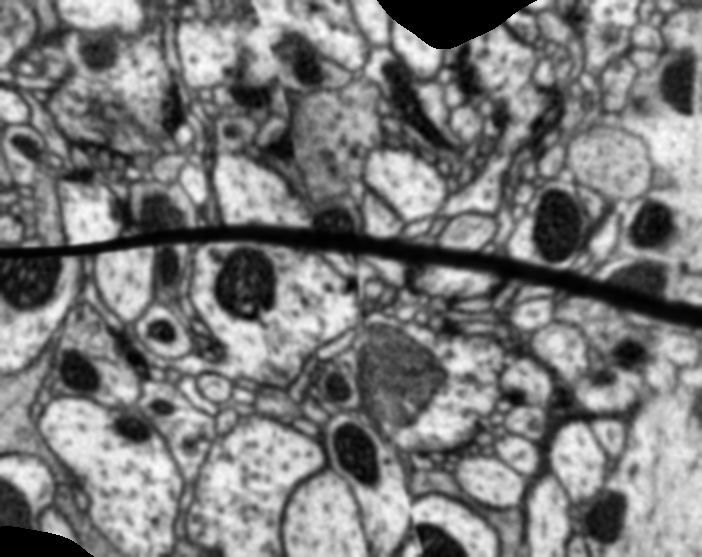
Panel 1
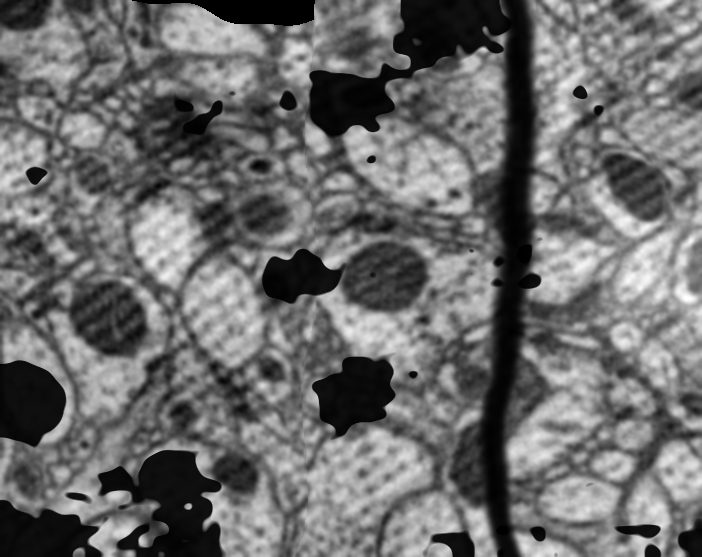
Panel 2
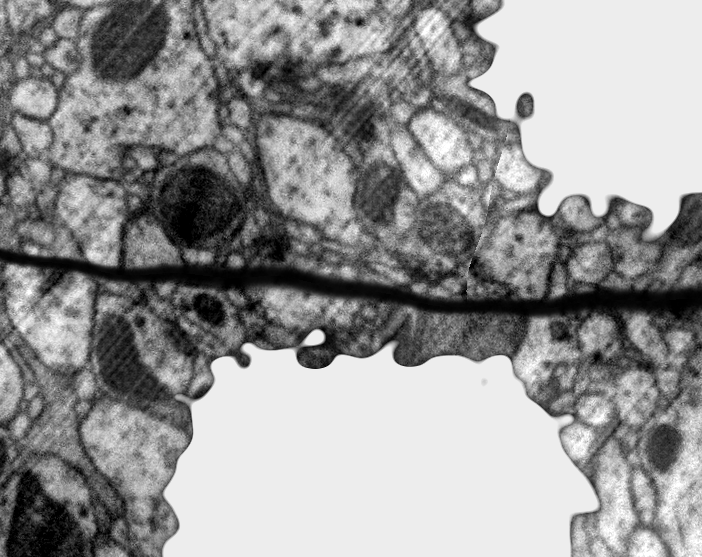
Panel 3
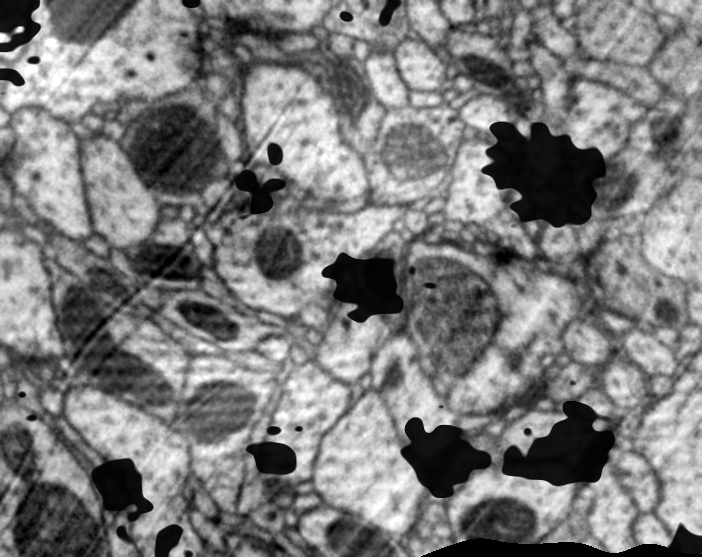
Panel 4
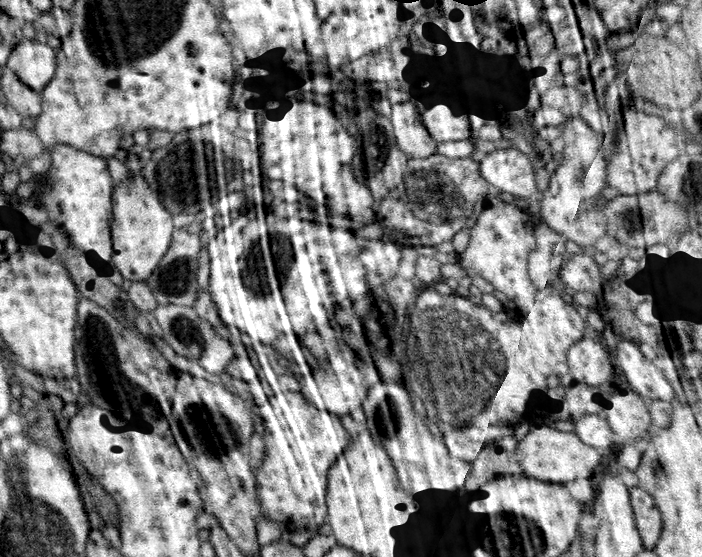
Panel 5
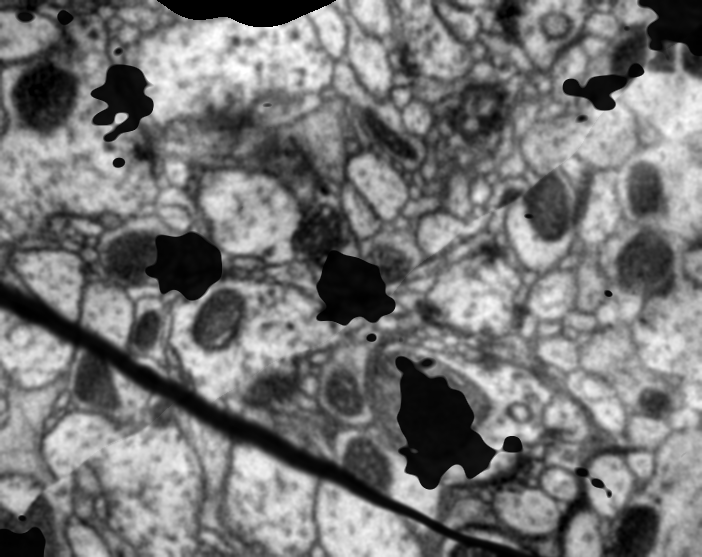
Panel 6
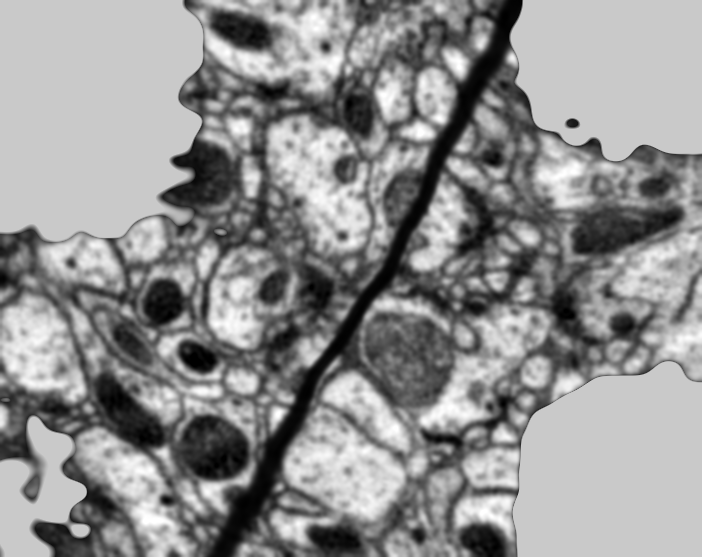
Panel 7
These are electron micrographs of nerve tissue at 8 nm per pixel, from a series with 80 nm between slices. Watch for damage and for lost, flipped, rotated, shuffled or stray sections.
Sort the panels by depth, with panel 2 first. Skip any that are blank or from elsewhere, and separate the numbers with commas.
2, 1, 6, 3, 5, 4, 7

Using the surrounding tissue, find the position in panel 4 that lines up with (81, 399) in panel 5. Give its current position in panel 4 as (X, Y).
(70, 373)

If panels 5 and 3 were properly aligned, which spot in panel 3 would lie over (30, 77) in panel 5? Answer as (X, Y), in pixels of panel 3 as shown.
(35, 109)

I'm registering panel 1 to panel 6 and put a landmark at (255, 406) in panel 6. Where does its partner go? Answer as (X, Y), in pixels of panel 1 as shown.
(263, 386)

